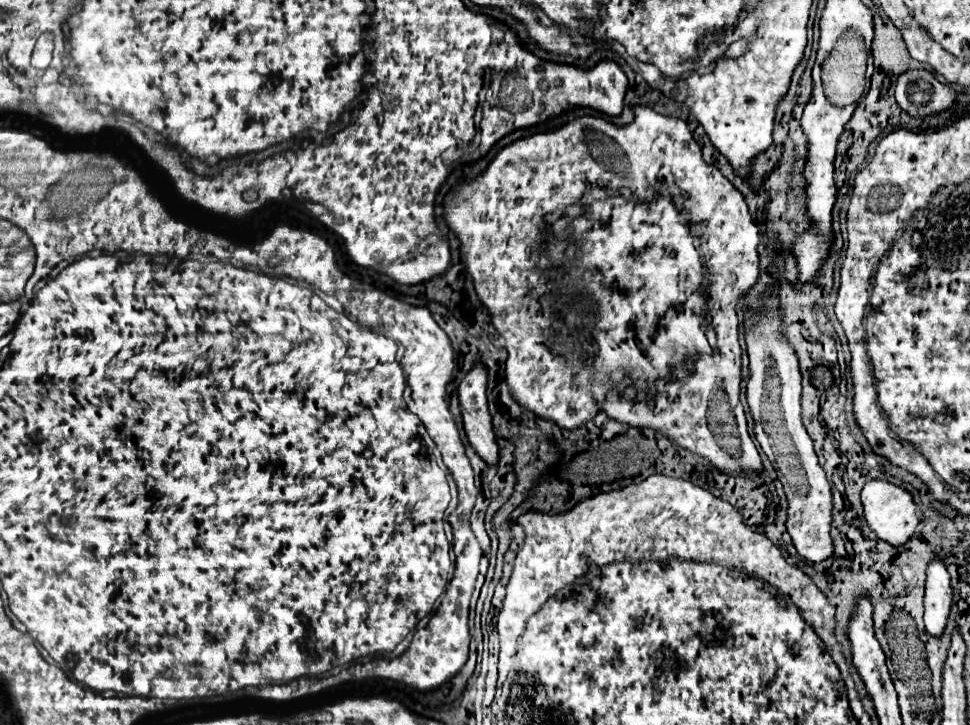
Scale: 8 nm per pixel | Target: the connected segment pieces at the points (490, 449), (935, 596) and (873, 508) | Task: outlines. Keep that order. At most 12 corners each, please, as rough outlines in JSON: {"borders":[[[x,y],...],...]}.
{"borders":[[[476,363],[460,381],[464,431],[488,465],[498,445],[486,403],[488,371]],[[934,555],[926,567],[924,623],[942,635],[952,605],[950,575]],[[870,479],[864,517],[890,545],[918,525],[910,491]]]}

